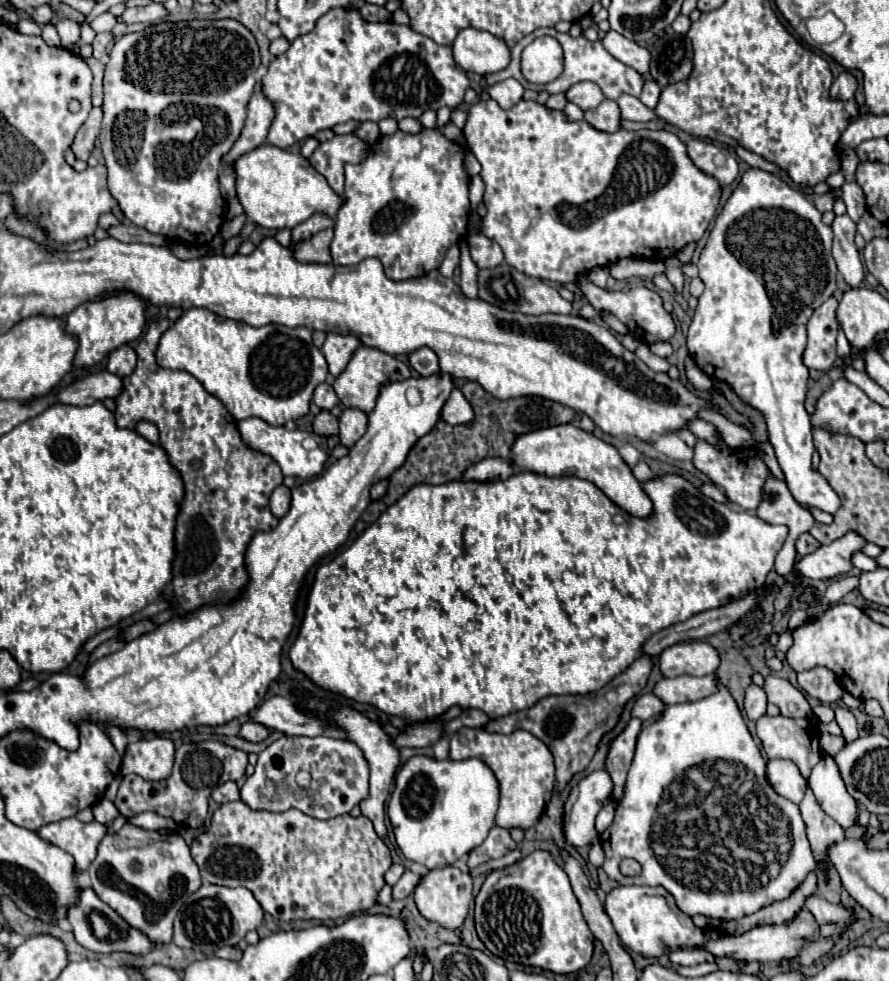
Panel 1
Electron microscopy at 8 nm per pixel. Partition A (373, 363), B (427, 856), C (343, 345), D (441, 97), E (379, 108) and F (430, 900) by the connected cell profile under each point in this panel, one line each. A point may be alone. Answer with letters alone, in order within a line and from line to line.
A
B
C
D E
F

